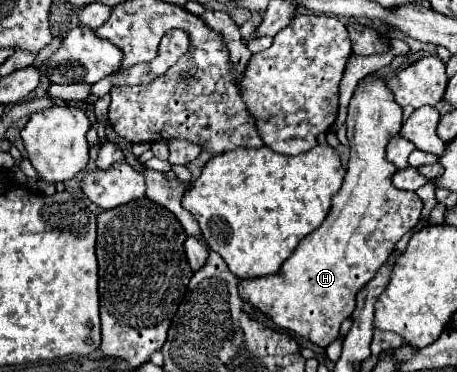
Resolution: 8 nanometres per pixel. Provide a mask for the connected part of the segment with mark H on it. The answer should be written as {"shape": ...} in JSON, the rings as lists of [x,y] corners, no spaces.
{"shape":[[[375,73],[363,77],[357,83],[347,109],[347,139],[351,147],[349,169],[341,191],[333,197],[327,219],[317,231],[309,233],[297,245],[295,253],[281,265],[279,273],[257,277],[257,279],[243,279],[239,285],[239,293],[243,295],[243,301],[249,301],[251,305],[259,307],[279,327],[295,331],[297,335],[307,337],[319,347],[327,347],[339,335],[341,323],[345,321],[345,317],[353,313],[357,291],[375,277],[379,267],[387,261],[387,257],[395,249],[395,243],[419,221],[423,201],[417,197],[417,193],[399,191],[391,185],[391,175],[395,173],[395,167],[391,167],[391,163],[387,163],[385,159],[385,147],[389,139],[399,133],[401,125],[403,125],[401,107],[395,103],[395,97],[389,91],[385,79],[377,77]]]}

